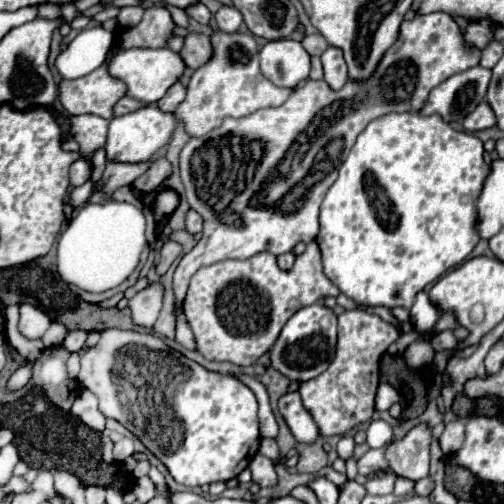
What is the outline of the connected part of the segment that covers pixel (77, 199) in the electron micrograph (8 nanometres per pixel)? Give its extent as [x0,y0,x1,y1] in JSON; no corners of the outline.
[69,179,93,208]

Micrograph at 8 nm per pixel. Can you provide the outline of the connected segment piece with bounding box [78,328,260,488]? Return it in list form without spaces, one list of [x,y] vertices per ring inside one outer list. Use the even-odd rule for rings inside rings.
[[[104,330],[102,338],[96,346],[84,352],[82,368],[78,374],[80,384],[98,396],[100,412],[106,418],[118,420],[124,428],[140,438],[140,442],[168,468],[170,476],[188,488],[224,482],[238,476],[252,462],[254,454],[260,446],[260,430],[258,430],[258,400],[254,392],[236,376],[210,372],[198,362],[186,358],[184,354],[168,348],[160,338],[152,334],[140,334],[134,330]],[[166,378],[168,394],[162,394],[162,404],[138,402],[140,390],[164,388],[162,382]]]

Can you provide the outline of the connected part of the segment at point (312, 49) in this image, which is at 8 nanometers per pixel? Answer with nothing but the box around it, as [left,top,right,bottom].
[302,34,328,56]

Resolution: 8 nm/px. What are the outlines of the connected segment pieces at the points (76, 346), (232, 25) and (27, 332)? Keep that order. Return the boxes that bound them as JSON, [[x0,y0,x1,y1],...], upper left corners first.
[[62,330,88,352],[214,6,242,32],[18,304,52,340]]

